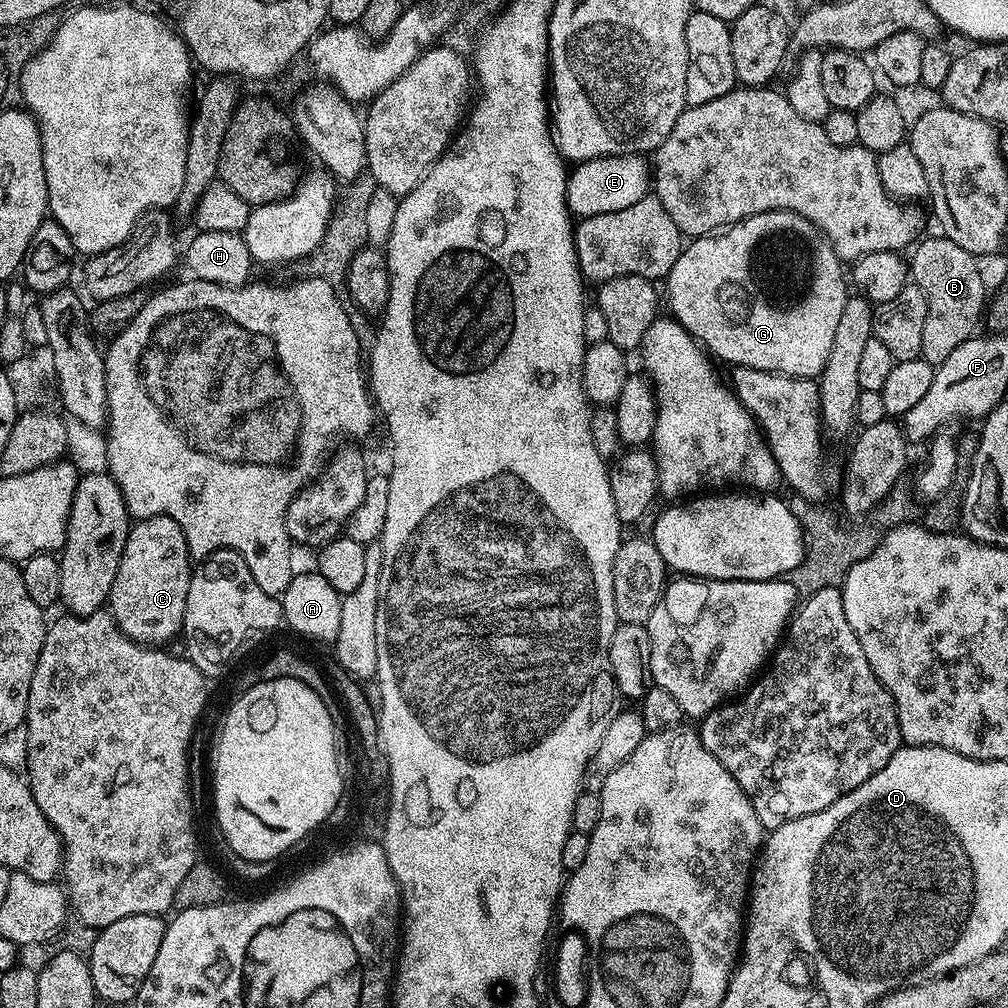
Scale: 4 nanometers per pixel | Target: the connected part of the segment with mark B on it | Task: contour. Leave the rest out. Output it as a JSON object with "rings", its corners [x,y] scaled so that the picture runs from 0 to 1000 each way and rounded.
{"rings":[[[936,232],[928,233],[922,238],[914,237],[904,247],[903,278],[919,296],[919,319],[915,323],[913,352],[919,359],[932,363],[942,355],[943,349],[954,343],[954,339],[964,336],[971,326],[968,324],[974,321],[978,310],[978,294],[976,298],[973,259],[964,251],[954,248],[950,240],[942,240]]]}

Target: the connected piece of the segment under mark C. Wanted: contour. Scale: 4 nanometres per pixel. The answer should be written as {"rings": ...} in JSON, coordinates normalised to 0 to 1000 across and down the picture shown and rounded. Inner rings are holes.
{"rings":[[[150,512],[144,516],[136,516],[128,523],[127,533],[125,534],[125,542],[121,546],[121,554],[117,558],[117,569],[113,573],[113,581],[107,590],[107,597],[105,600],[106,606],[110,607],[115,615],[115,620],[120,627],[124,627],[130,635],[134,635],[136,639],[145,639],[148,641],[163,641],[166,635],[171,635],[180,628],[183,622],[183,610],[185,609],[185,589],[188,585],[188,577],[190,576],[190,569],[192,566],[191,557],[187,550],[187,543],[185,542],[185,534],[181,522],[177,522],[177,518],[173,518],[173,514],[168,512]]]}

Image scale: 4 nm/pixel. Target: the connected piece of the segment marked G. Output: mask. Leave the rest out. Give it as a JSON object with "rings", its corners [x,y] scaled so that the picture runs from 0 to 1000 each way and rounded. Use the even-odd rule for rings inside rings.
{"rings":[[[768,207],[767,210],[748,212],[747,215],[742,215],[732,219],[726,225],[719,226],[713,232],[688,237],[676,249],[673,260],[669,260],[669,264],[663,269],[662,282],[663,302],[667,305],[666,313],[711,358],[719,357],[722,363],[732,365],[747,365],[781,373],[801,373],[803,375],[813,374],[814,367],[819,363],[819,355],[823,355],[823,343],[827,340],[827,330],[831,328],[835,304],[839,304],[843,293],[843,282],[839,277],[838,263],[827,248],[825,241],[818,236],[813,225],[808,220],[804,220],[796,212],[782,210],[780,207]]]}

